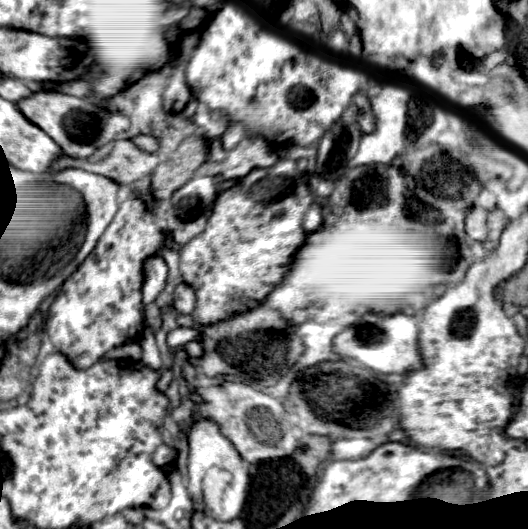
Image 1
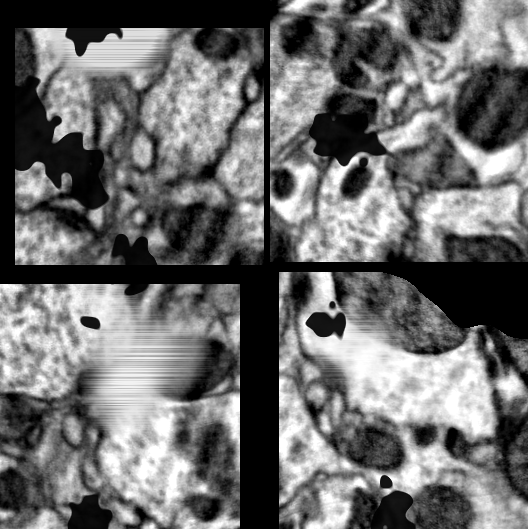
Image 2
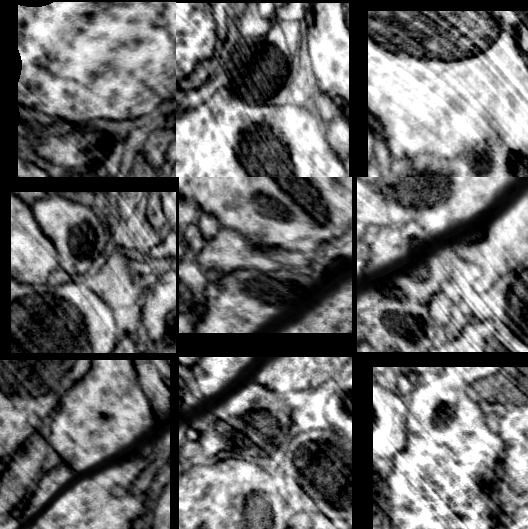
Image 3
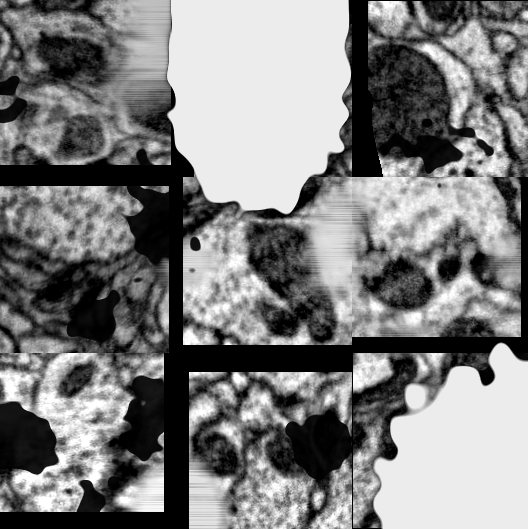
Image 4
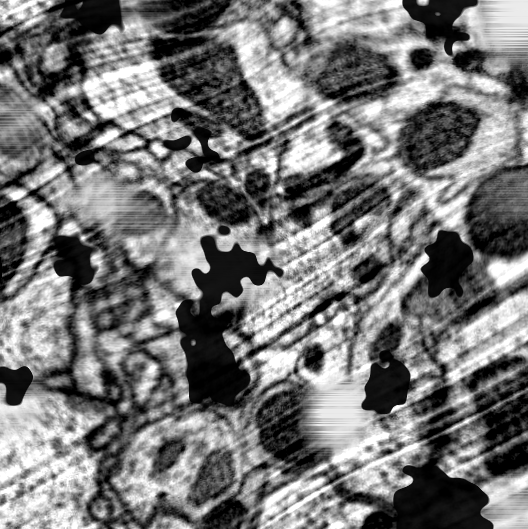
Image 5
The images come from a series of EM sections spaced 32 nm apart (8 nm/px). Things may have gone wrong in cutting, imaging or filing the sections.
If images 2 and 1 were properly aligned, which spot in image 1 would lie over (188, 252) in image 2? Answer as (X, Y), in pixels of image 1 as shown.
(247, 371)

